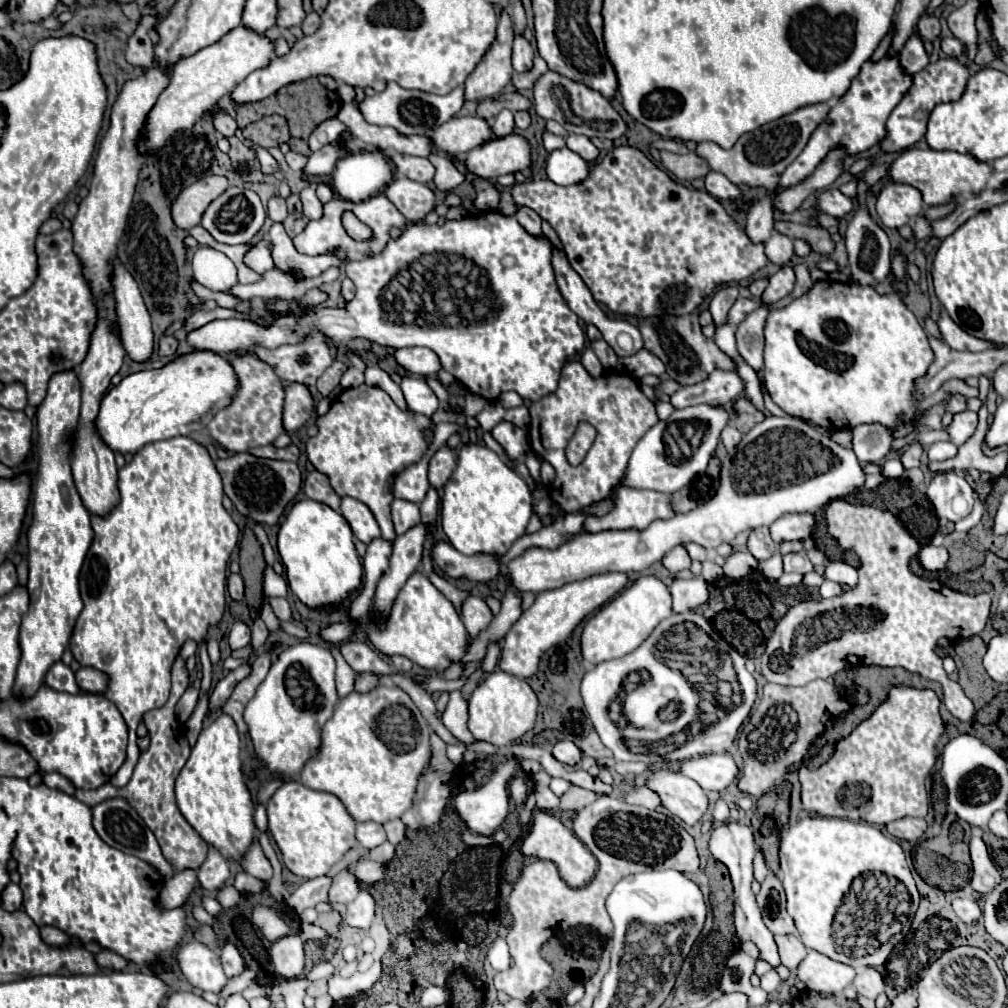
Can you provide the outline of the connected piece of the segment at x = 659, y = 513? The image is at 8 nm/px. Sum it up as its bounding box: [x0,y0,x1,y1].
[587,488,675,532]

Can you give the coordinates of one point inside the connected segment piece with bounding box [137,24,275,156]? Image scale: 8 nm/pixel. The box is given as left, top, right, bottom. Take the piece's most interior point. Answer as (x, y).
(198, 82)

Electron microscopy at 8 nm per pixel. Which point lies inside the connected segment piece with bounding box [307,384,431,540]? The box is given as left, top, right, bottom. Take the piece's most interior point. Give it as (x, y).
(365, 440)

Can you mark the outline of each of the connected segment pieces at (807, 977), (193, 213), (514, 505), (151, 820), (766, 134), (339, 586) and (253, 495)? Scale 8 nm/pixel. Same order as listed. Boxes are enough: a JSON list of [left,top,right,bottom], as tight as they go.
[[797,950,855,992],[173,176,229,230],[441,444,533,554],[75,658,209,872],[695,102,831,196],[279,500,363,608],[215,452,301,524]]

